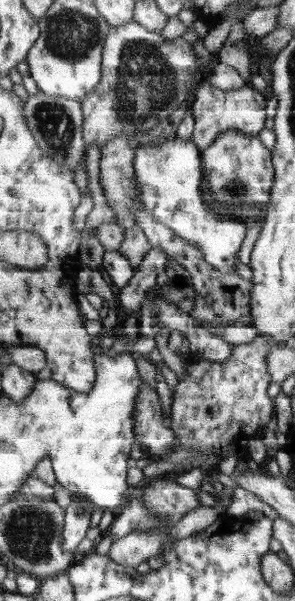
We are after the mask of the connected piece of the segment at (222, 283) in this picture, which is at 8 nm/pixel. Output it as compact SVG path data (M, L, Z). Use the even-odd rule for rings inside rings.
M136 210L135 217L138 226L144 229L153 247L166 250L172 260L178 261L192 274L198 295L194 300L194 309L189 313L196 321L196 326L204 326L206 321L224 325L237 324L242 315L250 315L250 300L252 300L252 288L254 288L252 279L242 279L236 274L224 273L214 268L204 258L204 252L200 250L200 246L186 242L168 226L158 224L150 213L141 213L140 210Z

